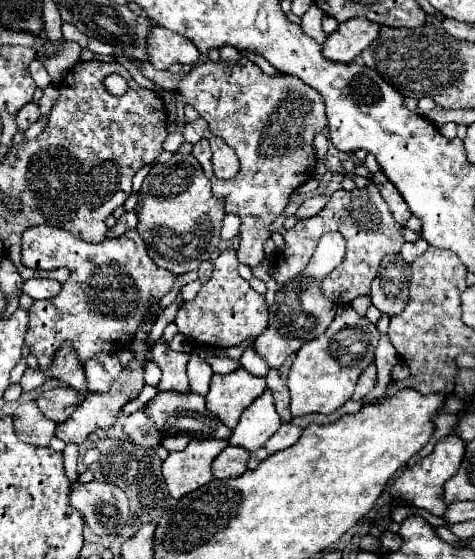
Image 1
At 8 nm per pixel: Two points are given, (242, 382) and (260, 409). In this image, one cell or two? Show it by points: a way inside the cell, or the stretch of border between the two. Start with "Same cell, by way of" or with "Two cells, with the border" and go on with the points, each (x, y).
Two cells, with the border (231, 430), (234, 430), (240, 422), (242, 413), (268, 389)

